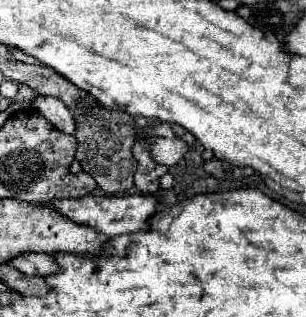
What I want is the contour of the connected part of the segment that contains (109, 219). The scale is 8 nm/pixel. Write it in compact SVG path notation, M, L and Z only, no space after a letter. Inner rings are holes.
M140 193L124 195L124 197L116 197L116 195L100 195L100 197L98 195L86 195L86 197L80 197L80 199L54 199L48 205L54 207L56 211L60 211L62 215L66 215L68 219L72 219L74 223L88 225L88 227L96 229L98 233L102 233L106 237L148 231L148 221L158 211L158 199L152 197L152 195L140 195Z

